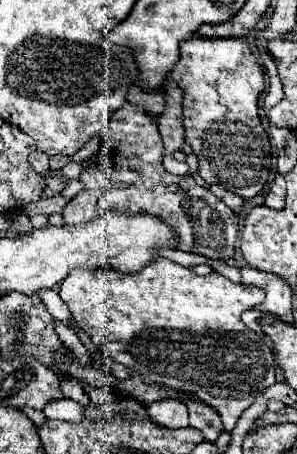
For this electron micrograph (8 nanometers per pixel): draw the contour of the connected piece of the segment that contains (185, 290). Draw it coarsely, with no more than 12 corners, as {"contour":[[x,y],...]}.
{"contour":[[156,257],[58,293],[92,343],[234,429],[276,383],[258,287]]}

